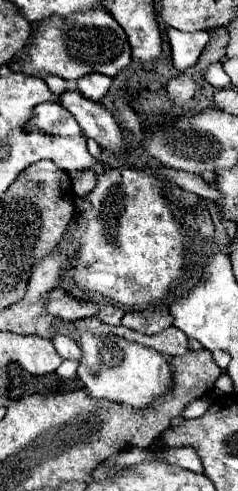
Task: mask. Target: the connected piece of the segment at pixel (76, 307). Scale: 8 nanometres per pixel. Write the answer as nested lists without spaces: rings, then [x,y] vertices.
[[[55,288],[47,296],[47,314],[53,318],[61,320],[79,320],[79,318],[89,318],[99,312],[99,306],[93,302],[79,302],[71,296],[67,296],[61,288]]]

